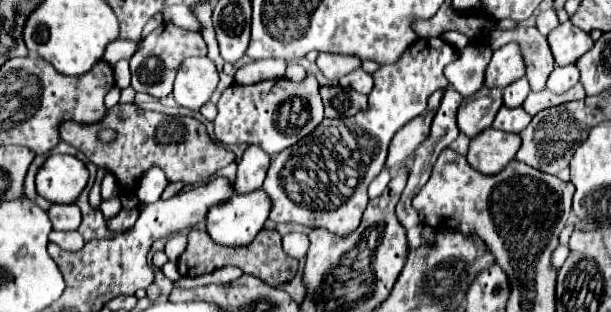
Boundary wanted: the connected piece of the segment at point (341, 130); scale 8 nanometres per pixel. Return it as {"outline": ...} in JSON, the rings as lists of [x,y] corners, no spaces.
{"outline":[[[416,40],[394,66],[380,66],[372,74],[374,88],[364,112],[338,120],[324,118],[310,136],[274,156],[262,186],[272,200],[270,220],[326,228],[340,238],[352,234],[368,204],[368,184],[384,168],[392,136],[426,110],[426,100],[434,90],[446,88],[444,68],[454,60],[458,60],[458,50],[446,40]]]}

